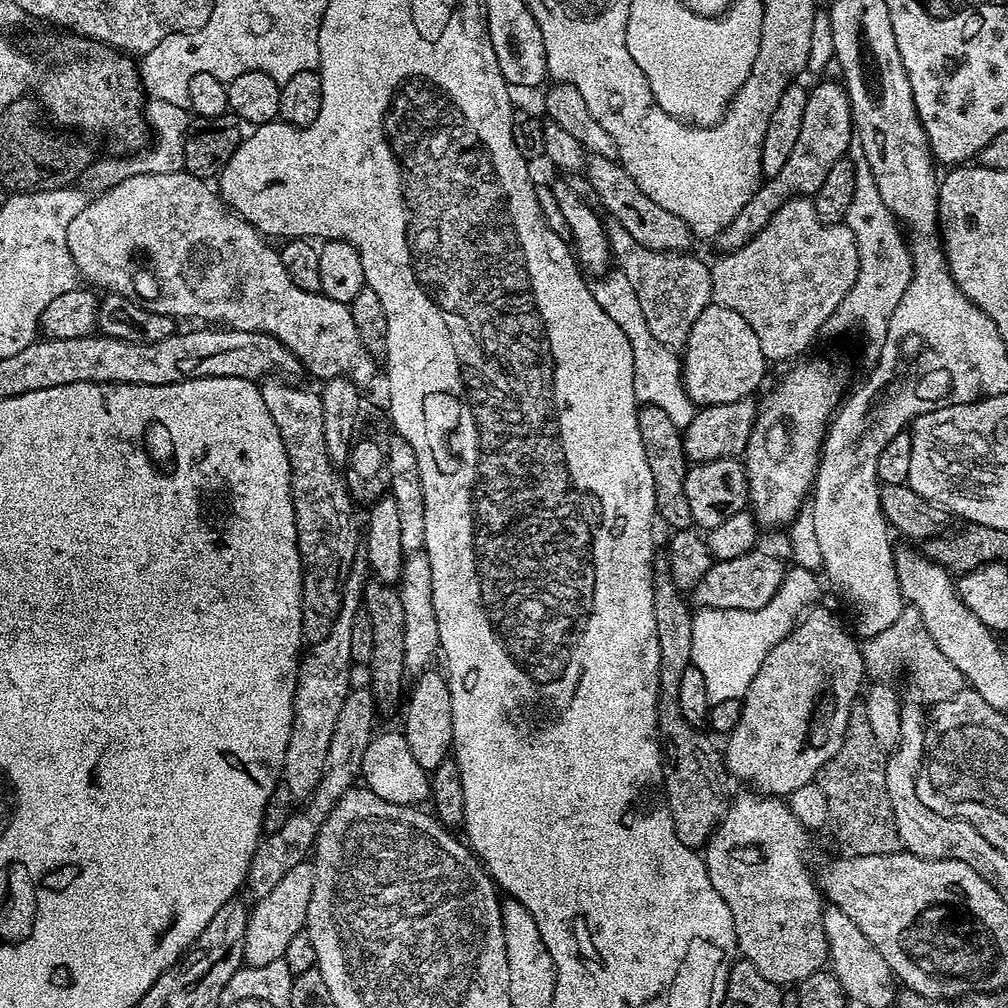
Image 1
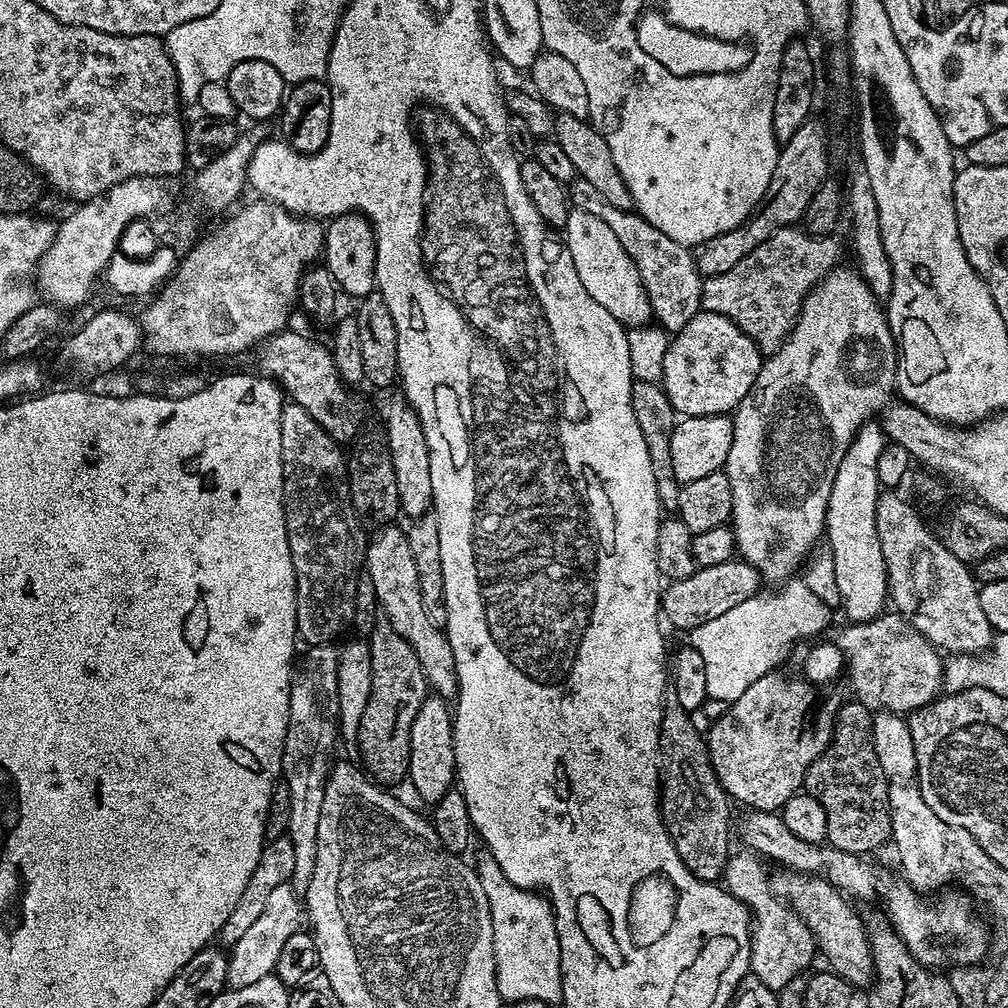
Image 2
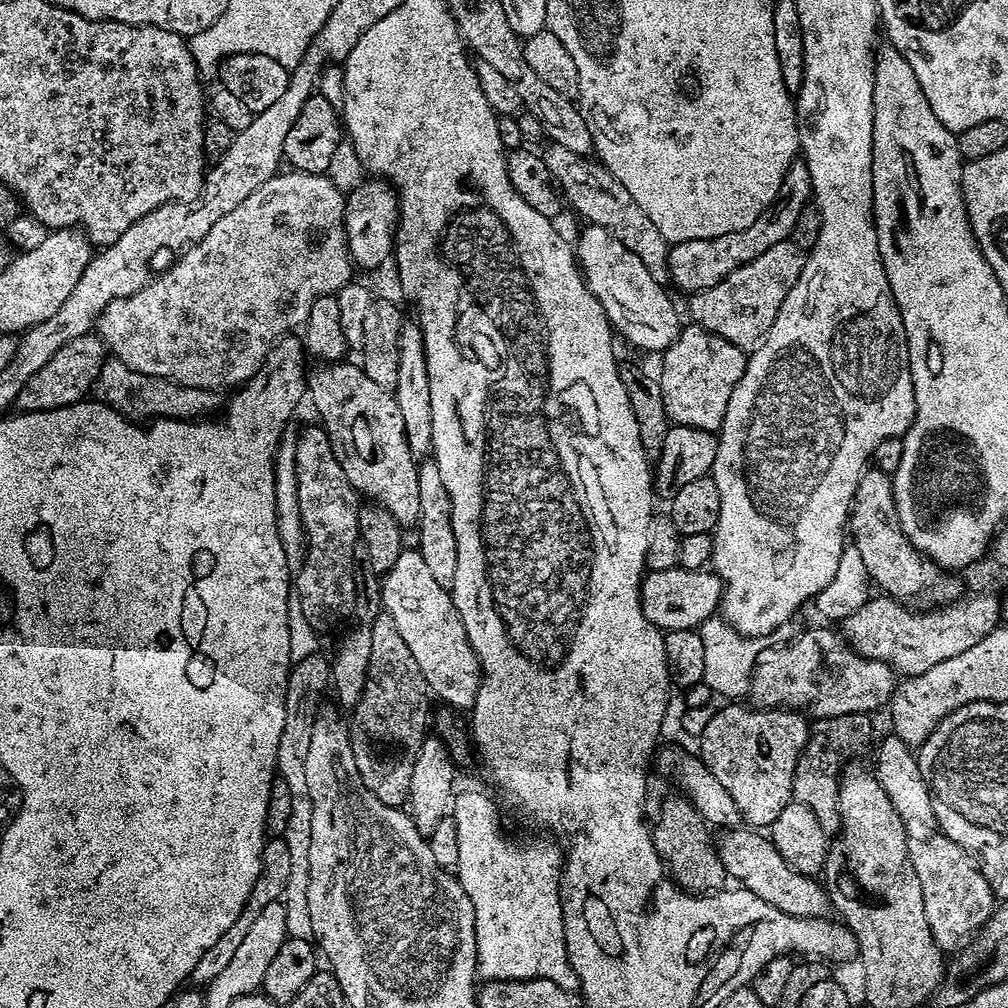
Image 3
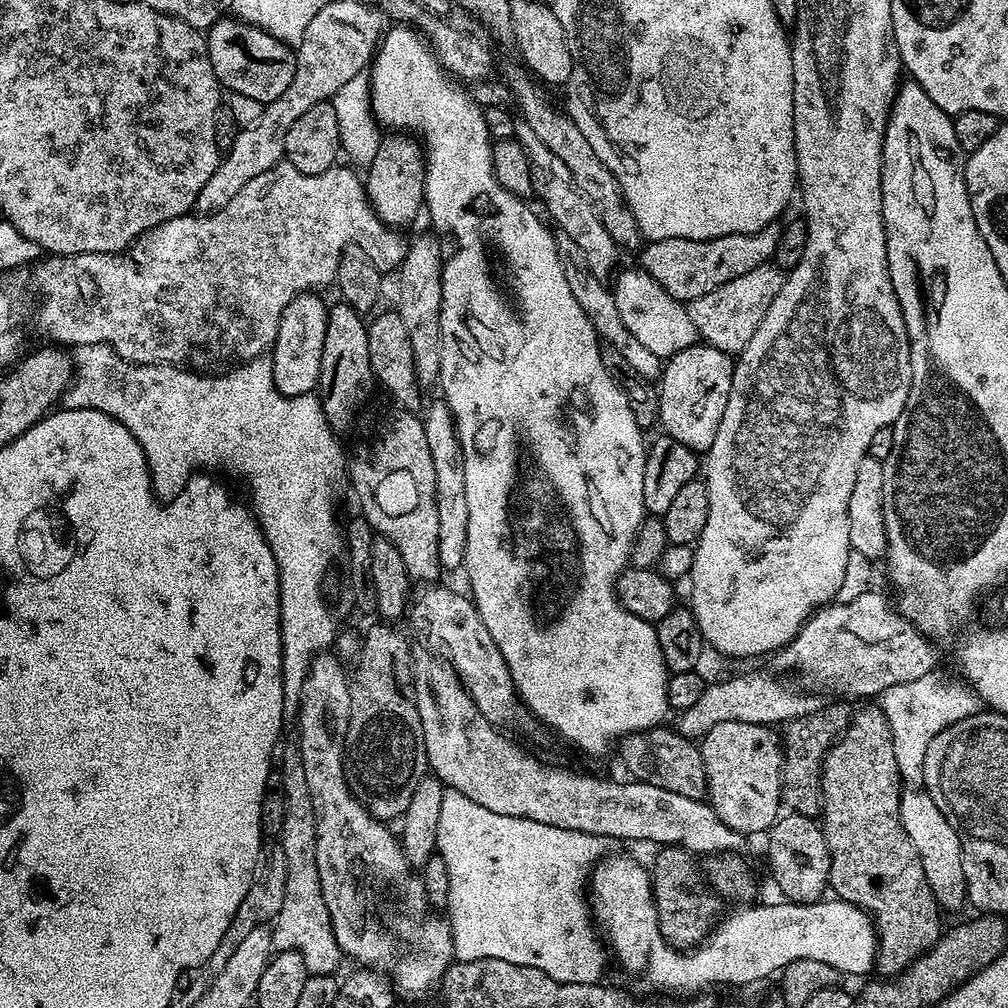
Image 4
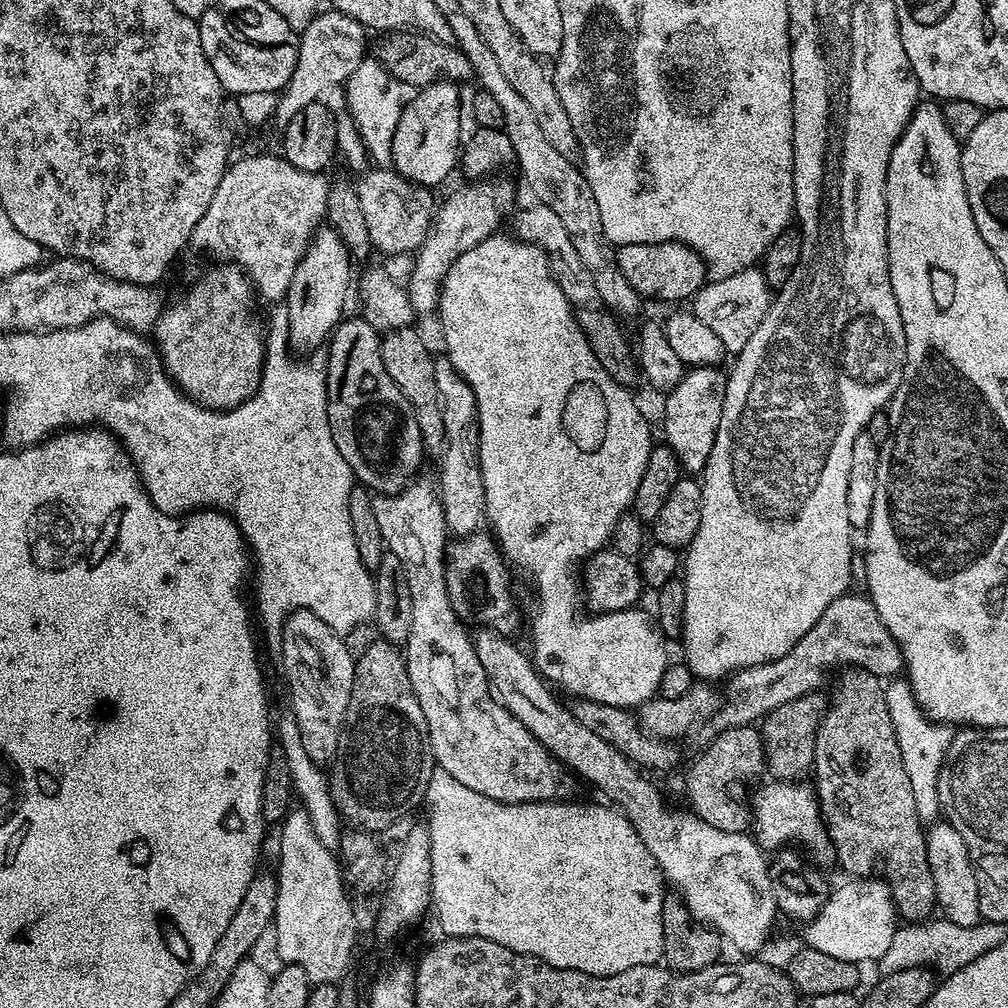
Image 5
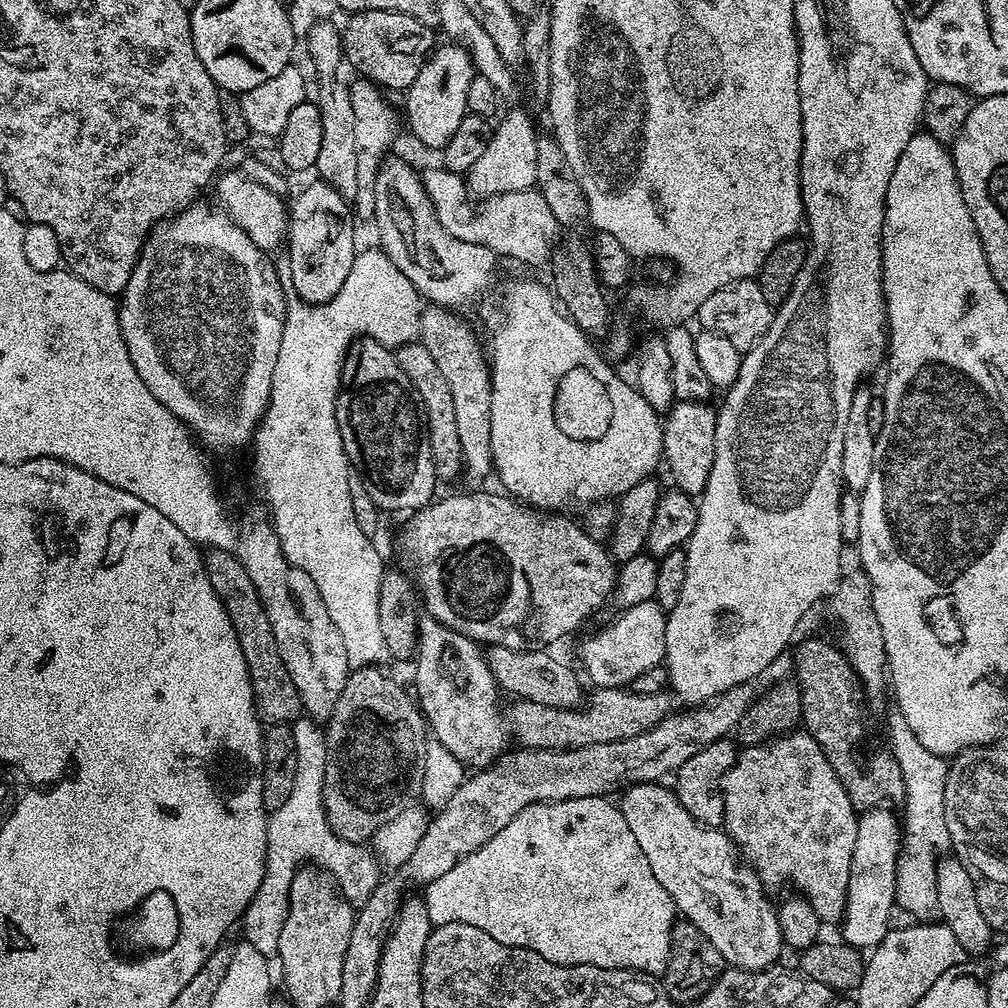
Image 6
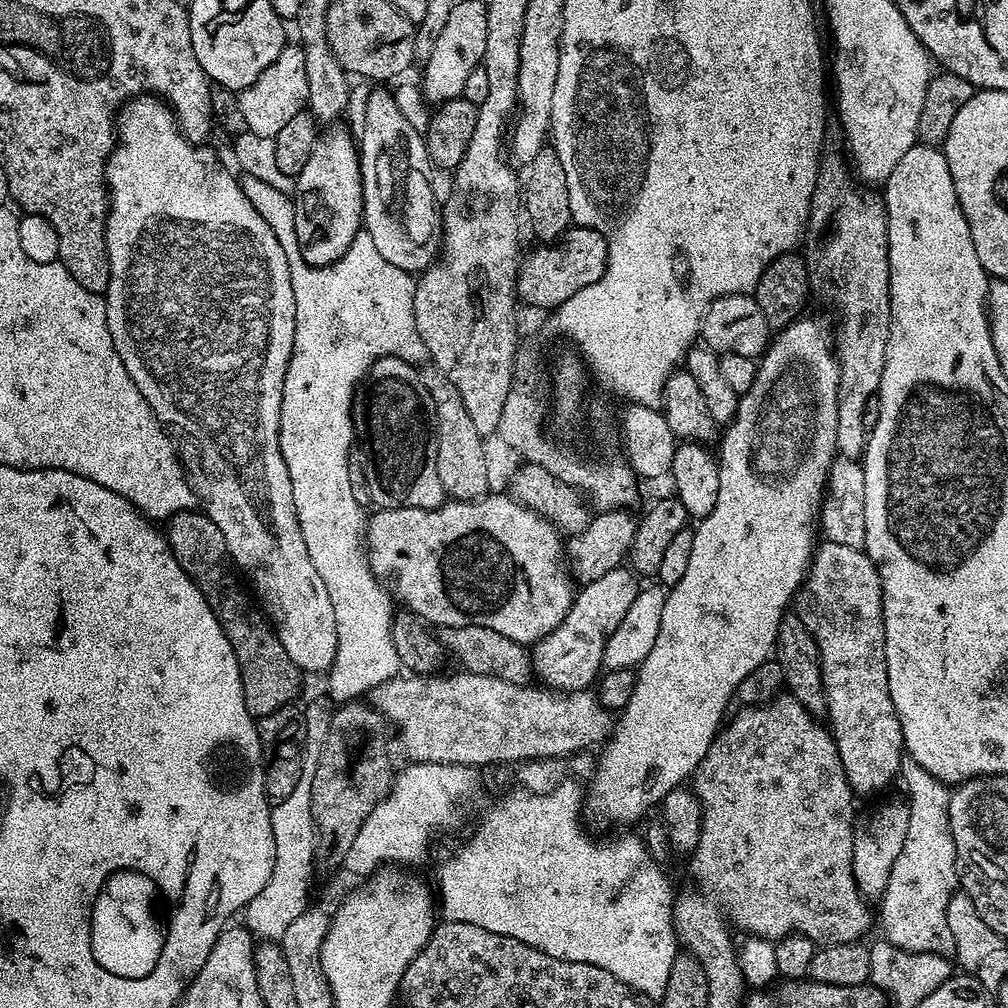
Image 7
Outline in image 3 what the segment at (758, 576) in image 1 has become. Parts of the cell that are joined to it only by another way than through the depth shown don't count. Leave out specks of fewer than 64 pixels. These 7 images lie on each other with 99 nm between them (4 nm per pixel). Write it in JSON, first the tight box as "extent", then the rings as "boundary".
{"extent":[640,566,723,633],"boundary":[[[677,566],[670,570],[645,571],[640,581],[642,610],[648,621],[663,633],[699,629],[717,615],[723,593],[723,582],[711,570],[686,570]]]}

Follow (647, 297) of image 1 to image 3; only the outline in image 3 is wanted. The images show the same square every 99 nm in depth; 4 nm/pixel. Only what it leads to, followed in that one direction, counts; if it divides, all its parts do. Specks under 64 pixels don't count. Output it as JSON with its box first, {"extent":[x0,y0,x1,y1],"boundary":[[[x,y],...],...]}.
{"extent":[542,143,670,281],"boundary":[[[549,143],[547,147],[548,149],[543,149],[542,155],[567,207],[569,204],[584,222],[602,226],[602,230],[610,230],[610,234],[614,234],[614,238],[618,238],[618,242],[622,242],[626,250],[642,258],[642,266],[650,270],[655,280],[667,281],[670,242],[660,233],[658,226],[654,226],[654,222],[646,218],[646,210],[642,210],[642,206],[638,206],[634,198],[630,198],[630,190],[626,190],[622,182],[615,180],[599,159],[574,154],[574,150],[566,150],[566,146],[558,144]]]}

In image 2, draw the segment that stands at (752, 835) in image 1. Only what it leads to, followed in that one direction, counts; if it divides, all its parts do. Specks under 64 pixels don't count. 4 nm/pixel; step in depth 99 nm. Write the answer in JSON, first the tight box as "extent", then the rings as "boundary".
{"extent":[722,850,818,990],"boundary":[[[740,850],[737,856],[736,853],[729,855],[722,884],[731,896],[738,898],[738,902],[748,906],[752,922],[751,975],[761,980],[767,988],[779,990],[786,986],[786,982],[790,982],[790,978],[803,976],[813,967],[812,959],[817,959],[818,949],[806,922],[802,922],[793,908],[777,900],[772,893],[770,872],[764,867],[765,861],[755,852]]]}

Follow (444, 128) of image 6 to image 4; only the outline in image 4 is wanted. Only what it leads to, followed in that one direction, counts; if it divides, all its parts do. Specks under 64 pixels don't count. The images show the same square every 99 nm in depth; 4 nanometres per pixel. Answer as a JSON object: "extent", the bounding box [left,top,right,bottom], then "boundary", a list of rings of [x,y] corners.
{"extent":[362,135,424,226],"boundary":[[[385,135],[380,141],[374,160],[366,167],[366,173],[368,173],[368,177],[365,175],[362,180],[364,191],[368,193],[368,202],[372,205],[372,209],[375,210],[376,217],[383,224],[401,226],[400,224],[410,223],[419,212],[421,215],[424,202],[424,153],[421,145],[411,135]]]}

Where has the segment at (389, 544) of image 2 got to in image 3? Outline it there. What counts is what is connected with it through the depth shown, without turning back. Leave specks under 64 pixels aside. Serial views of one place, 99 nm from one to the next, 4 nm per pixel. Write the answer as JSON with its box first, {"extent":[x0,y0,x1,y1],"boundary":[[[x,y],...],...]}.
{"extent":[380,546,480,709],"boundary":[[[412,546],[405,547],[398,554],[398,562],[383,573],[380,581],[380,597],[384,603],[383,611],[394,618],[394,626],[398,626],[398,634],[406,641],[410,654],[414,654],[414,662],[418,662],[418,670],[422,670],[422,678],[428,684],[428,691],[433,697],[445,700],[452,708],[471,709],[480,685],[480,663],[466,638],[466,630],[462,626],[462,618],[452,601],[451,591],[438,583],[434,574],[426,567],[422,554]]]}

